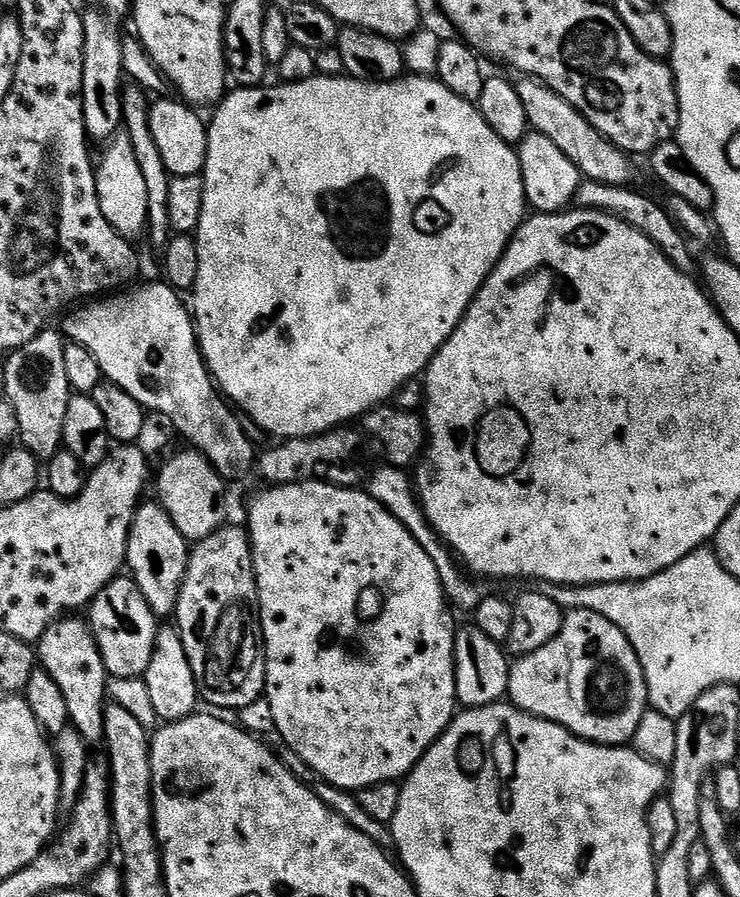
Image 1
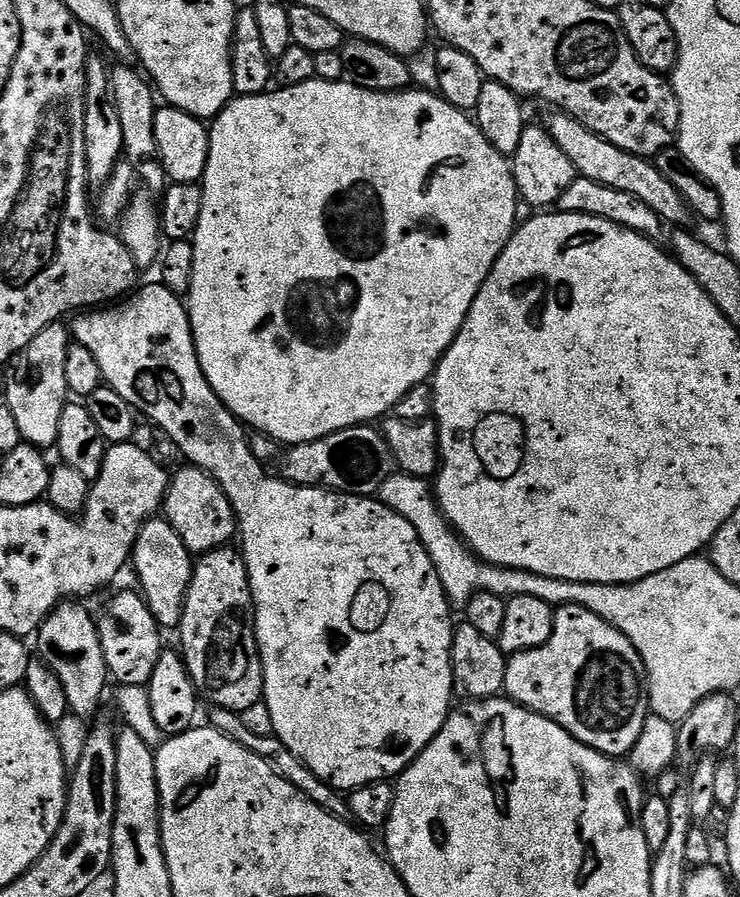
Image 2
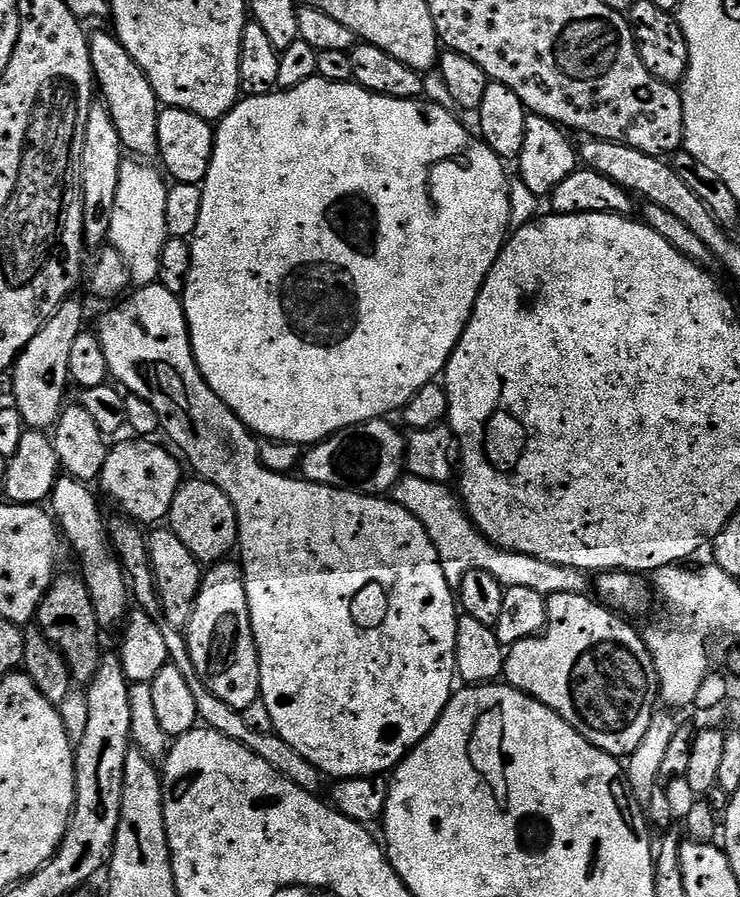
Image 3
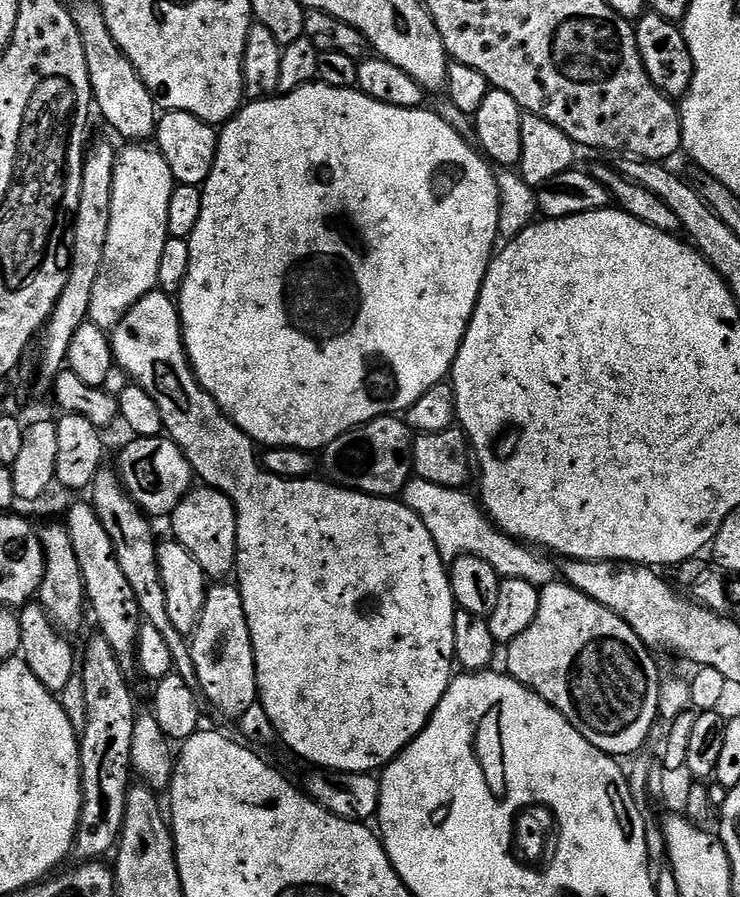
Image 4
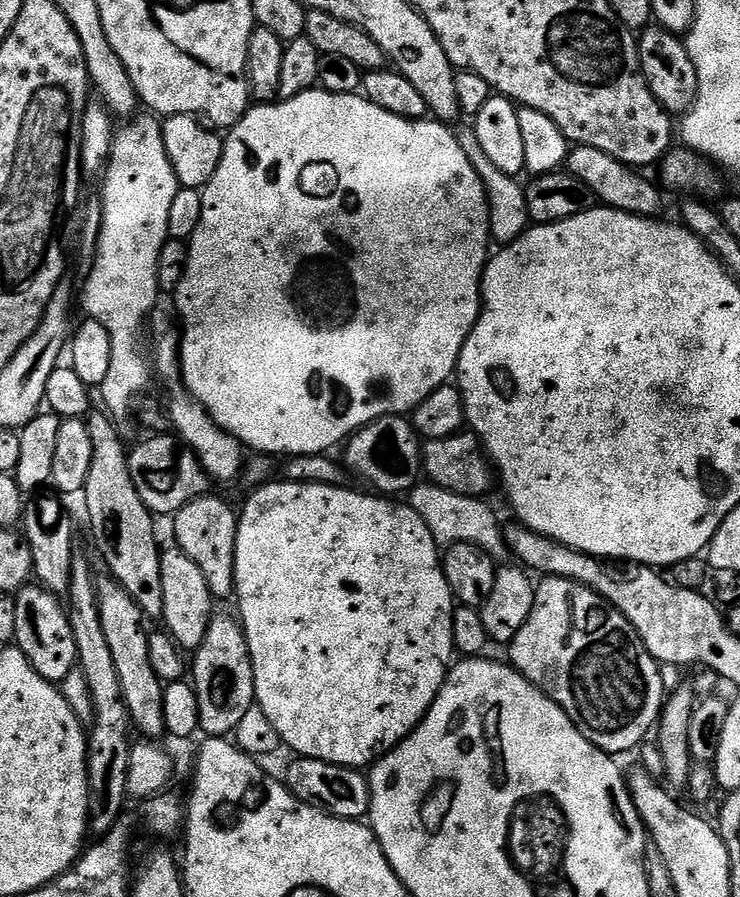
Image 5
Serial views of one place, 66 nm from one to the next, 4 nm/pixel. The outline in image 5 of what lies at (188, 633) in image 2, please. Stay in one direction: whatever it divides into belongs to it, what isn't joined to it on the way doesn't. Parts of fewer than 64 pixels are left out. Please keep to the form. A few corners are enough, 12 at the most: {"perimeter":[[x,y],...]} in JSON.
{"perimeter":[[217,615],[190,660],[199,731],[235,733],[254,707],[239,619]]}

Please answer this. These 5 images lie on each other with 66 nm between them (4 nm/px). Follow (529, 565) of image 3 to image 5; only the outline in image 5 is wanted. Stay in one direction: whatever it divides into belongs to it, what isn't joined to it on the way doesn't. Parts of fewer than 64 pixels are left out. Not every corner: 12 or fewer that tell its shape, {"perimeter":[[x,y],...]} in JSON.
{"perimeter":[[431,482],[410,506],[437,545],[473,544],[505,555],[501,521],[487,499]]}

